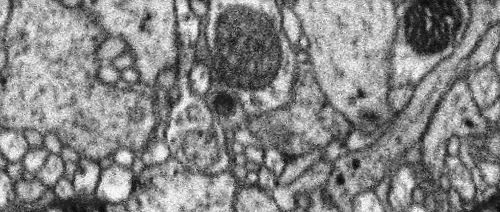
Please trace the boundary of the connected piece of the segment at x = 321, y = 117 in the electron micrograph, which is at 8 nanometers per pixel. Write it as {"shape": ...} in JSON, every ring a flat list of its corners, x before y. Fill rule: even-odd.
{"shape":[[304,50,297,53,298,70,296,70,296,73,298,74,295,74,295,84,291,88,294,92,294,95,291,96,291,103,287,107,279,108,276,112,268,111,262,114,261,118,248,118,245,114,246,122,242,126,250,129,252,135,260,140,264,147,277,146,277,148,281,148,286,158,308,154,314,148,323,149,330,142,334,143,336,139,344,142,346,135,353,132,352,124,348,122,343,113,338,112,335,108,332,108,331,104,328,104,327,96,324,96,321,91,322,88,313,75,312,64,308,60,308,56],[276,127,295,134,290,136,288,144,284,144,284,142,275,143,275,138,270,131,276,129]]}

